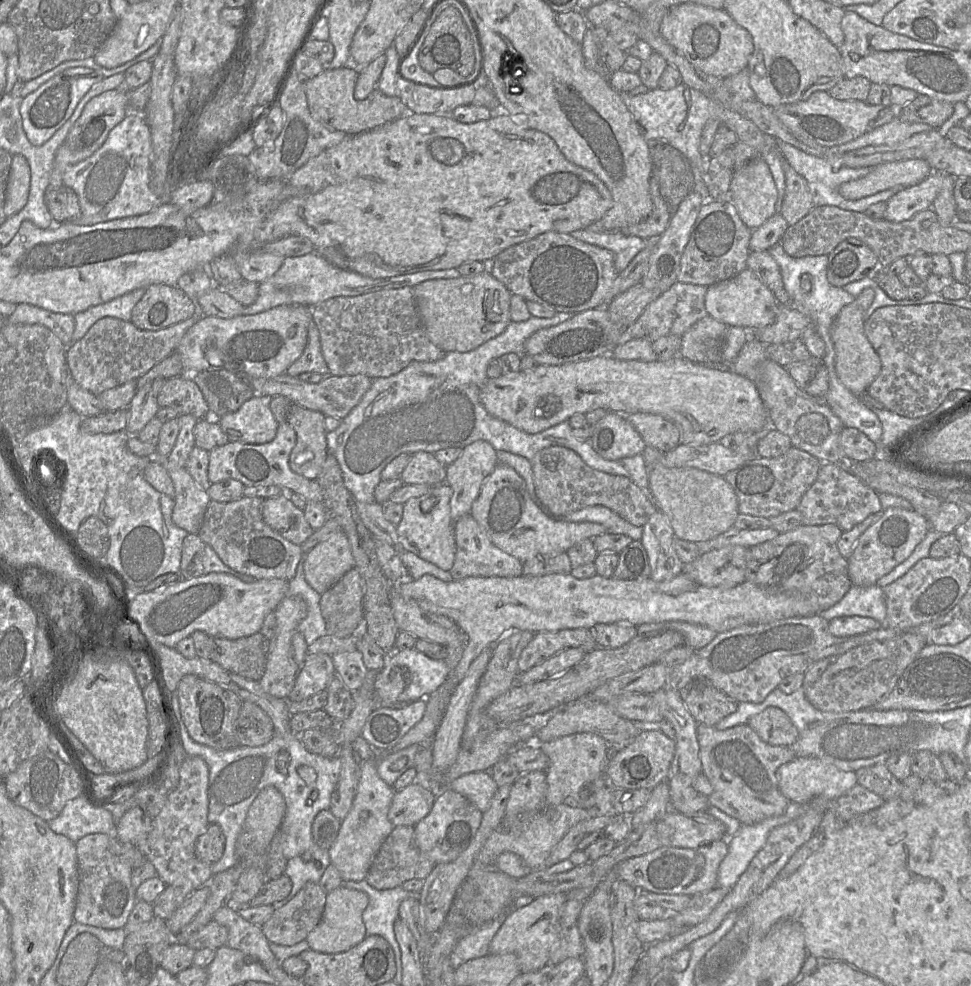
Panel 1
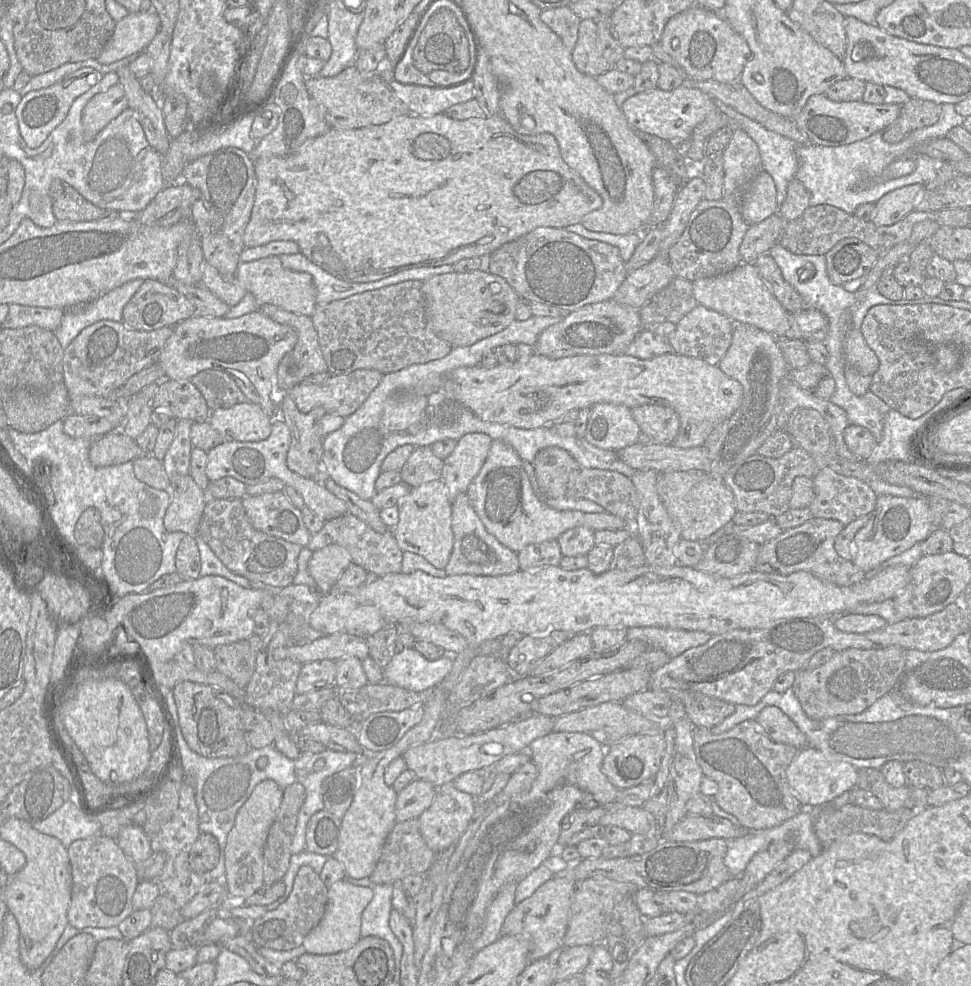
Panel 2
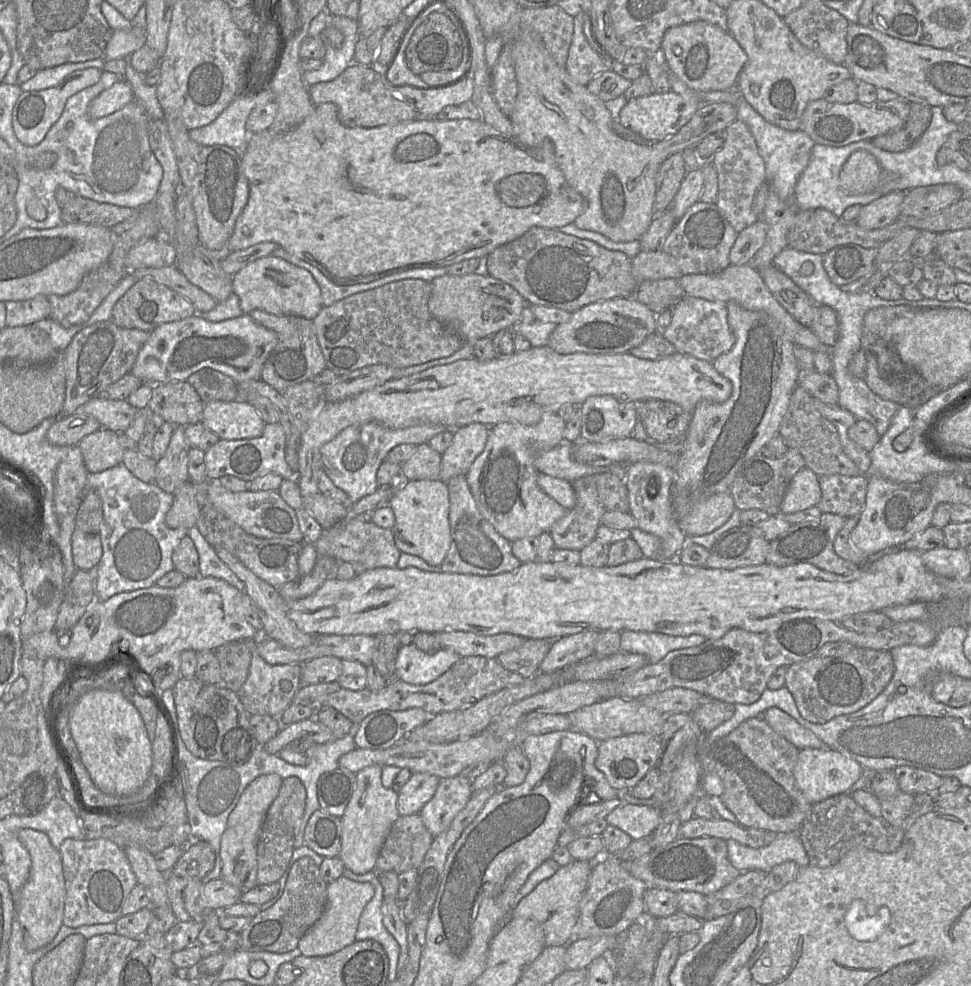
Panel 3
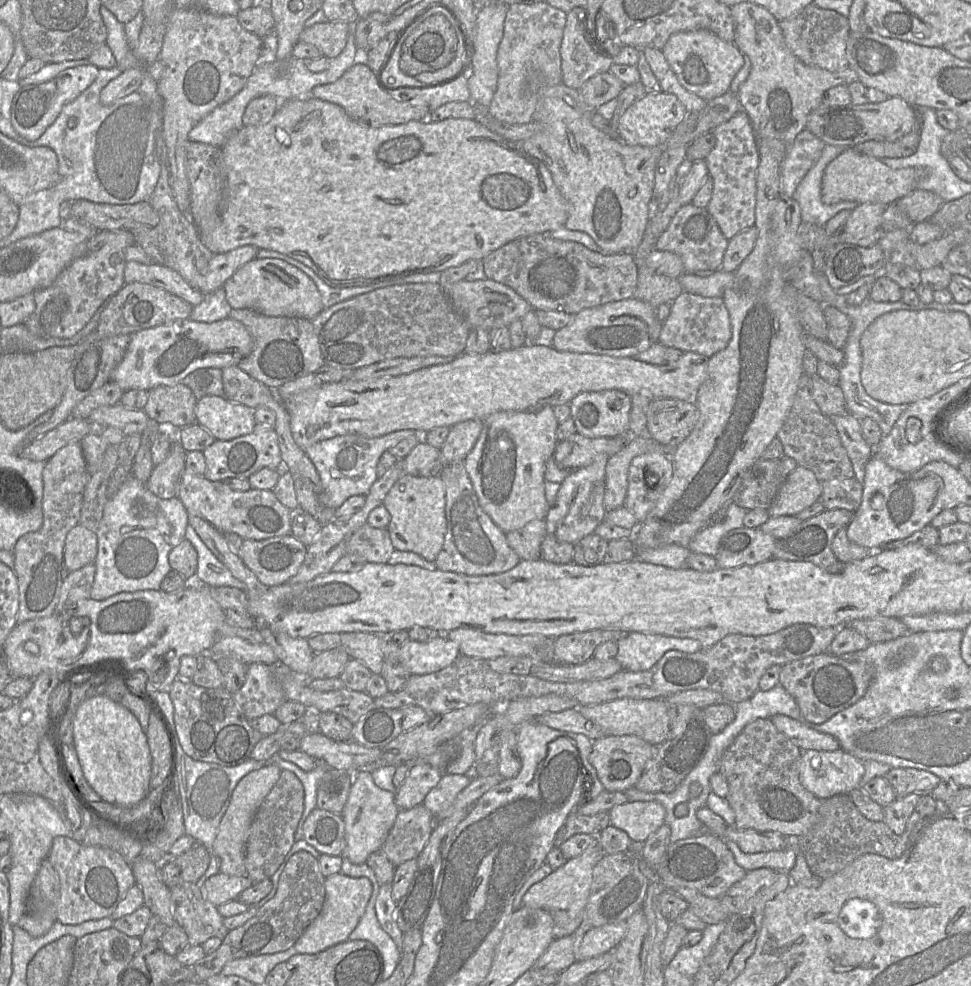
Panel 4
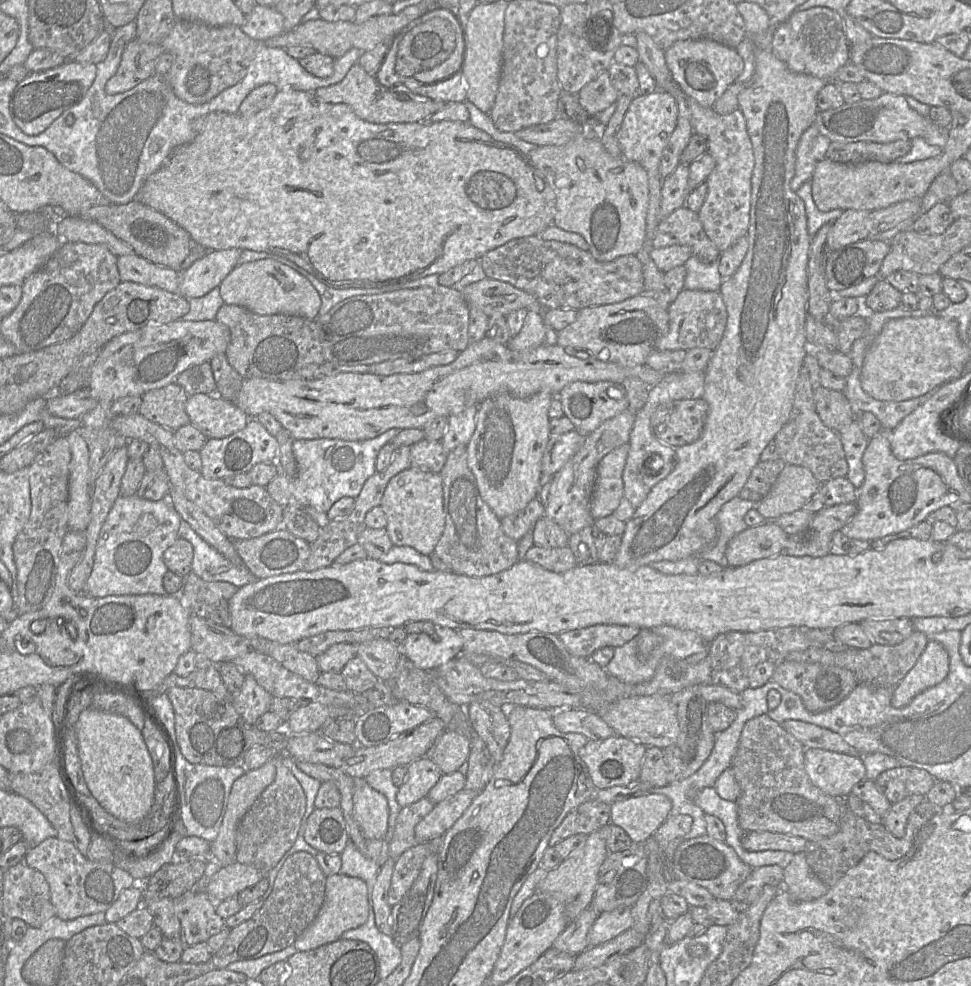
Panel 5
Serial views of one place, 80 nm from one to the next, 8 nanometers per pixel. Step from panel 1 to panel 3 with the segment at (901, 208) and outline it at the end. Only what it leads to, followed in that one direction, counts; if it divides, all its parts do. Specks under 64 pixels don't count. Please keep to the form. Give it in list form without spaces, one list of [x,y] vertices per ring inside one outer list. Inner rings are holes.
[[[904,191],[889,192],[862,206],[855,223],[865,230],[874,230],[892,224],[900,216],[900,206],[905,193]]]

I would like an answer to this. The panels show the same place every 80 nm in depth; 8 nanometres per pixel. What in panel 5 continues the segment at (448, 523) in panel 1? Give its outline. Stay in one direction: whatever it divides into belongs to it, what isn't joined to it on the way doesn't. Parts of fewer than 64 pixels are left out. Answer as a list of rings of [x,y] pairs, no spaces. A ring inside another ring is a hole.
[[[410,467],[388,482],[379,505],[386,517],[387,533],[396,546],[410,546],[430,556],[444,531],[443,484],[440,473],[424,472]]]

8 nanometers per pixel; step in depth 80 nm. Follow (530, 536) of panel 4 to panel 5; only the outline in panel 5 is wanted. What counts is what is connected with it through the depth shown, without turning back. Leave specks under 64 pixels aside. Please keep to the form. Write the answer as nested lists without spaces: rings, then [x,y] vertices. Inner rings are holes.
[[[534,498],[524,510],[500,519],[500,523],[503,532],[518,542],[528,531],[533,531],[537,520],[544,515],[544,505]]]

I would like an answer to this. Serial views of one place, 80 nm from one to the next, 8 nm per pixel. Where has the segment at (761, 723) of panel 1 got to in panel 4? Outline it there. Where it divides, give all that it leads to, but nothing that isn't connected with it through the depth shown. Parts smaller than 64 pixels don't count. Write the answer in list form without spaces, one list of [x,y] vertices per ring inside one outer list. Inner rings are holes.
[[[776,714],[770,718],[777,730],[783,733],[792,743],[802,751],[835,751],[840,744],[832,735],[819,732],[803,723],[783,714]]]

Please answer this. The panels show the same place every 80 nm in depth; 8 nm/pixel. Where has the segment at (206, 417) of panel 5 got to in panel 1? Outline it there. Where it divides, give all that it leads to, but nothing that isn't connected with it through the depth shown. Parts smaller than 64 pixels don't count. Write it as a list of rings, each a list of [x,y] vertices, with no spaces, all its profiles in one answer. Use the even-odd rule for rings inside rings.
[[[253,396],[236,412],[219,418],[218,422],[230,441],[264,444],[275,438],[279,424],[269,408],[270,398]]]

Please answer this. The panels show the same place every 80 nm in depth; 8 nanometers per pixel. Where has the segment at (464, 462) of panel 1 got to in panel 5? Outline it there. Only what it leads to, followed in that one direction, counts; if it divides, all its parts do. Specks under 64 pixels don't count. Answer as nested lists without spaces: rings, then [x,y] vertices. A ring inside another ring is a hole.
[[[470,406],[447,418],[447,429],[441,443],[448,453],[469,443],[476,428],[477,408],[478,406]]]

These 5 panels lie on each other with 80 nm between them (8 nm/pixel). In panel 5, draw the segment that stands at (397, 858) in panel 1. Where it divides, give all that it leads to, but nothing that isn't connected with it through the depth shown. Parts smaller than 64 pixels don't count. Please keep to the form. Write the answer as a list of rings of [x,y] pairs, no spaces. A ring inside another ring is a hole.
[[[424,797],[401,809],[388,843],[390,858],[396,860],[406,850],[419,844],[415,838],[415,827],[434,806],[428,797]]]

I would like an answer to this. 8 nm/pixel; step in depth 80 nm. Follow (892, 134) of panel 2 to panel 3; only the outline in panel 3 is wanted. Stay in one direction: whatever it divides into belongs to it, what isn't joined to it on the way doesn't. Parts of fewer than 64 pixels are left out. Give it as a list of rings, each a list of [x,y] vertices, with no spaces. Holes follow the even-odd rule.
[[[910,103],[910,112],[904,125],[888,134],[872,139],[875,147],[902,152],[909,149],[927,130],[932,118],[931,107],[920,103]]]

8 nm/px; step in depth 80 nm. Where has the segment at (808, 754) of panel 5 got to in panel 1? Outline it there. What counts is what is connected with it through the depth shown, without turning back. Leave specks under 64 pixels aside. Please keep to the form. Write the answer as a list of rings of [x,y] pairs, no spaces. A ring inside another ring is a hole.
[[[795,757],[777,769],[776,778],[781,793],[790,802],[803,805],[817,797],[835,801],[857,784],[857,775],[854,771],[842,771],[813,757]]]

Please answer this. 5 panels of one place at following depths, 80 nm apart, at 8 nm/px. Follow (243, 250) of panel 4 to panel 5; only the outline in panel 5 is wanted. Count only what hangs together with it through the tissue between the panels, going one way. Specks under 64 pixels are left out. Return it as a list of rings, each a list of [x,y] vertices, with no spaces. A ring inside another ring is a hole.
[[[240,249],[208,251],[188,269],[180,273],[178,294],[187,298],[200,298],[219,287],[238,265]]]

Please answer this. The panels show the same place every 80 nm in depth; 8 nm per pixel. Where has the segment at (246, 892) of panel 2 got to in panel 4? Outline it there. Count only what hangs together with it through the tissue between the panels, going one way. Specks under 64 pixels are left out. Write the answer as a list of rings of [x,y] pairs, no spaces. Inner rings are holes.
[[[266,763],[262,768],[245,775],[236,785],[213,843],[214,853],[219,858],[220,872],[230,876],[247,876],[245,851],[250,826],[265,797],[279,780],[280,773],[281,769],[277,764]]]

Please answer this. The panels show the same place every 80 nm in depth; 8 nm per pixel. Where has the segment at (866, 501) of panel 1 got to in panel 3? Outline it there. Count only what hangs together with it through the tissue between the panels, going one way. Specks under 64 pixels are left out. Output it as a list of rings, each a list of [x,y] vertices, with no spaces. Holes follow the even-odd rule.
[[[823,475],[819,476],[819,484],[822,496],[816,506],[822,513],[836,514],[848,519],[863,512],[868,486],[867,475]]]

